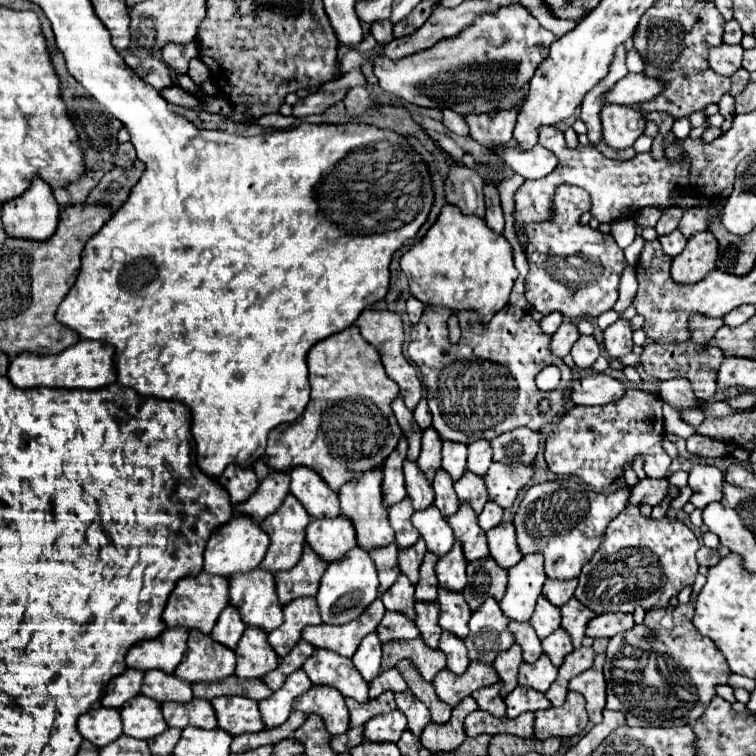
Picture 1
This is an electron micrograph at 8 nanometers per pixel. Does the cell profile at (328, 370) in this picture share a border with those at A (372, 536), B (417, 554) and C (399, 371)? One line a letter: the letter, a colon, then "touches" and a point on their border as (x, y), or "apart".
A: touches (358, 477)
B: apart
C: touches (379, 357)

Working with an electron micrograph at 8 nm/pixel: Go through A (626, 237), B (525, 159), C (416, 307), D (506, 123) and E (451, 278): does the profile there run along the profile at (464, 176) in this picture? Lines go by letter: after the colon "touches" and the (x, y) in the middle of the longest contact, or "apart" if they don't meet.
A: apart
B: apart
C: apart
D: apart
E: touches (464, 213)

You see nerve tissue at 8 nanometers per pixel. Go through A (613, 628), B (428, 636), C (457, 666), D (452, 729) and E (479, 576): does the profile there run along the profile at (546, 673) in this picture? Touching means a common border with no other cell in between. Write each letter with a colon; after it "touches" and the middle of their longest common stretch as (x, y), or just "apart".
A: apart
B: apart
C: apart
D: apart
E: apart

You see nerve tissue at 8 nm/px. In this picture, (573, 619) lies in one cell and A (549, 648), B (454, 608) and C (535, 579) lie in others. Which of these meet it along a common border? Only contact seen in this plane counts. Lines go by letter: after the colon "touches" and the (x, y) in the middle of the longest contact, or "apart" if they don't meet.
A: touches (569, 637)
B: apart
C: apart

